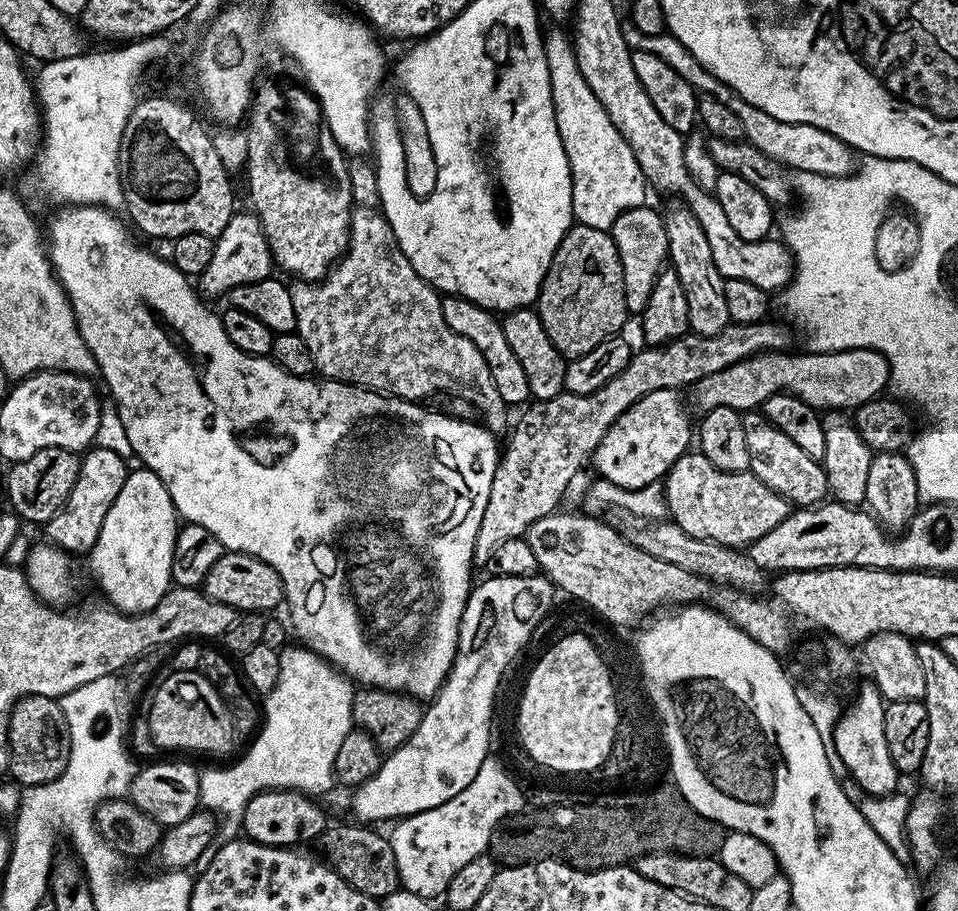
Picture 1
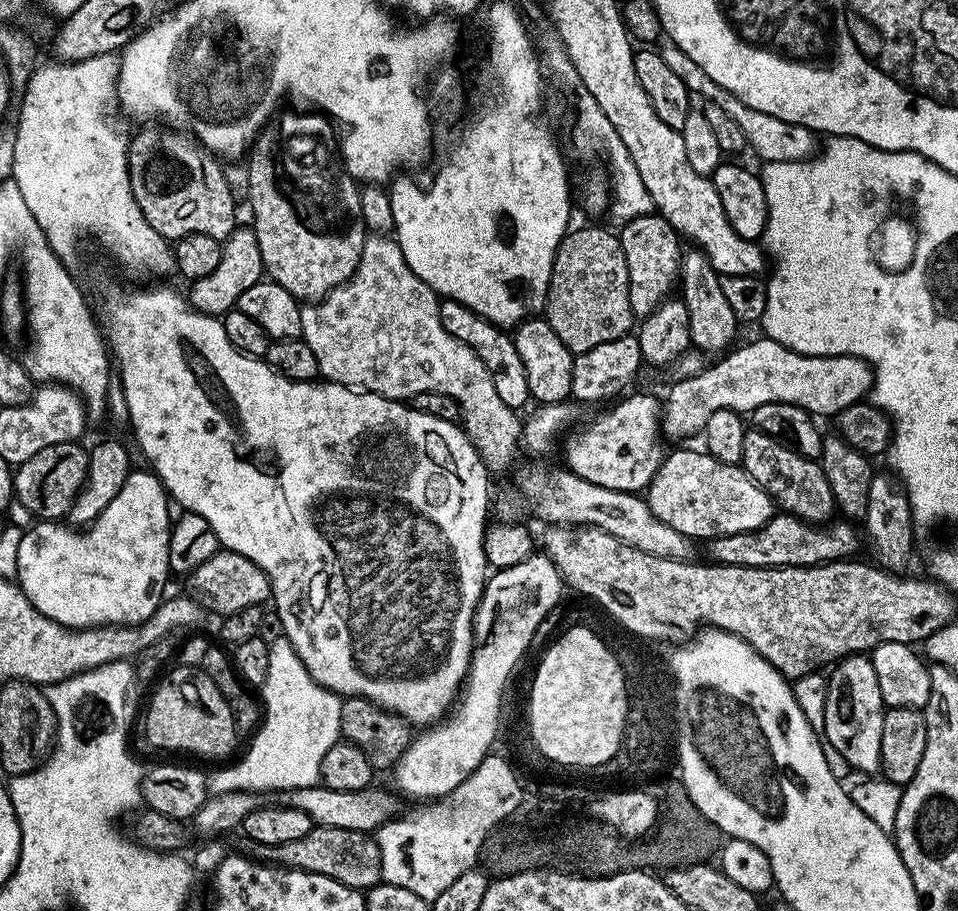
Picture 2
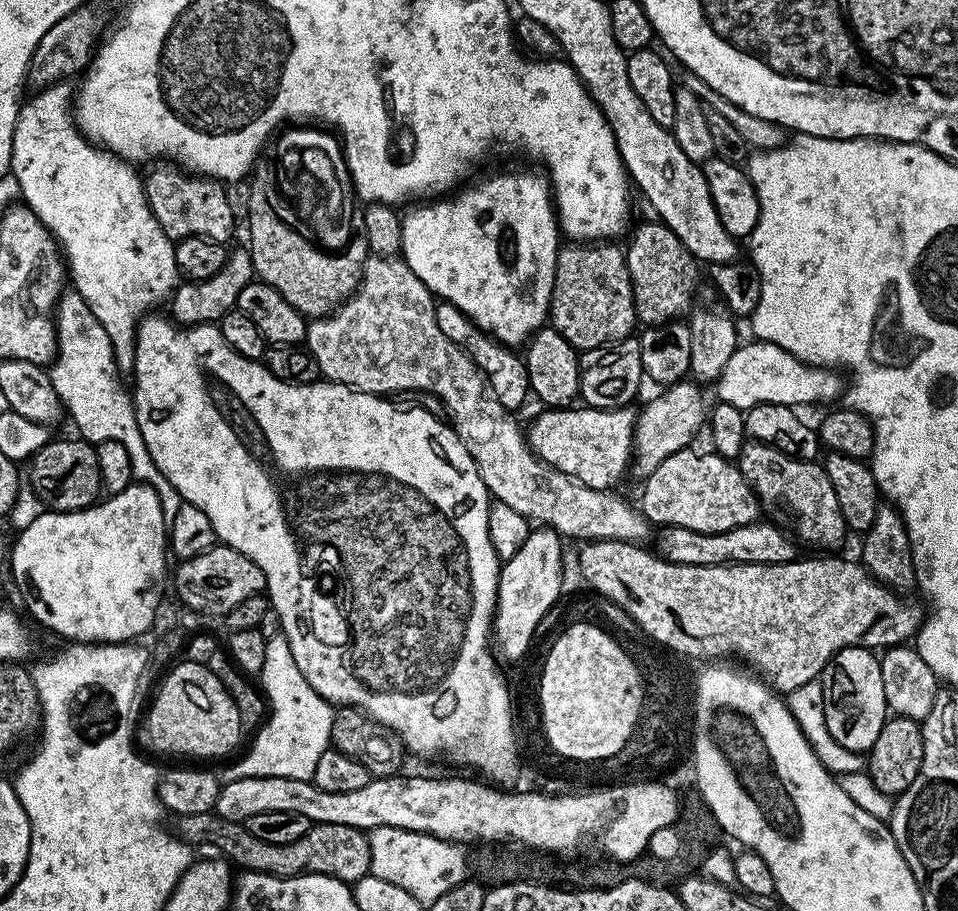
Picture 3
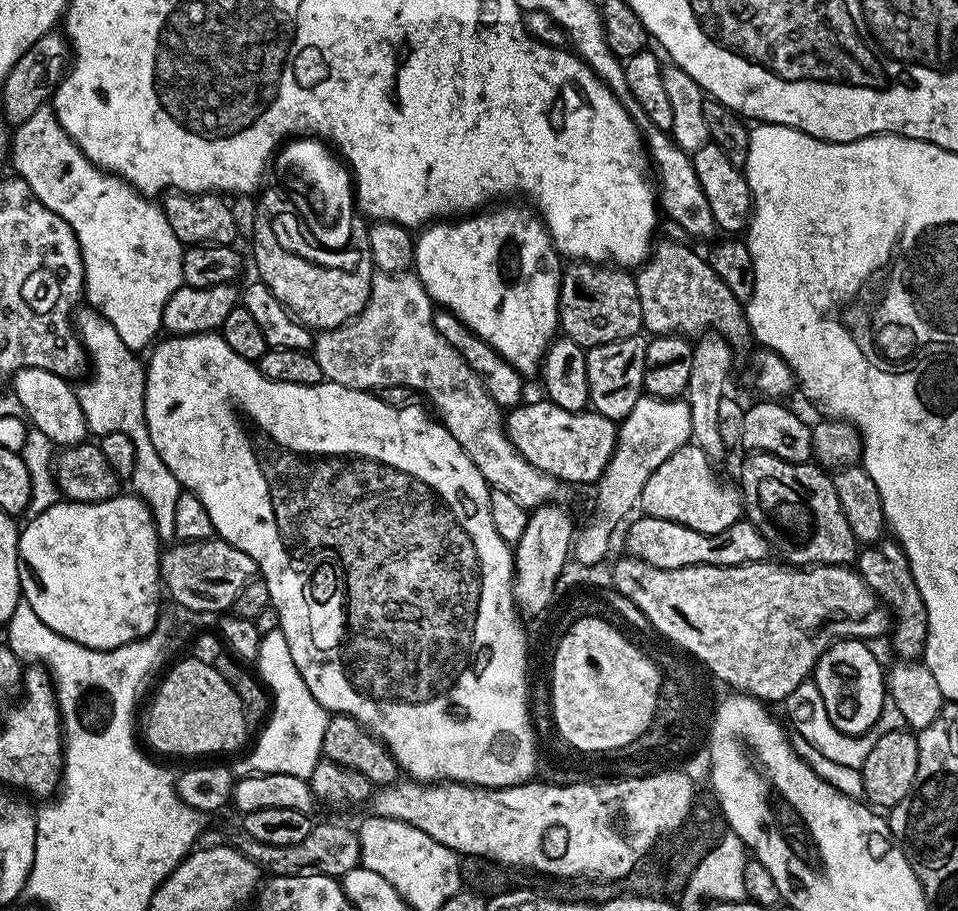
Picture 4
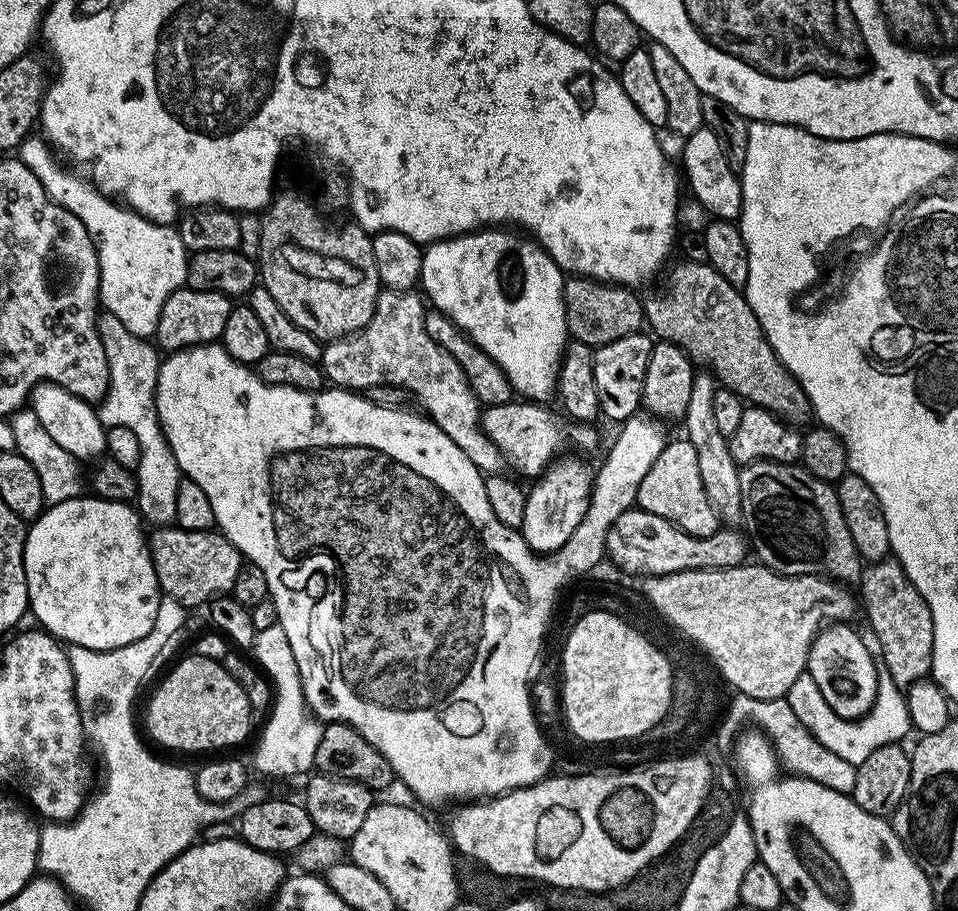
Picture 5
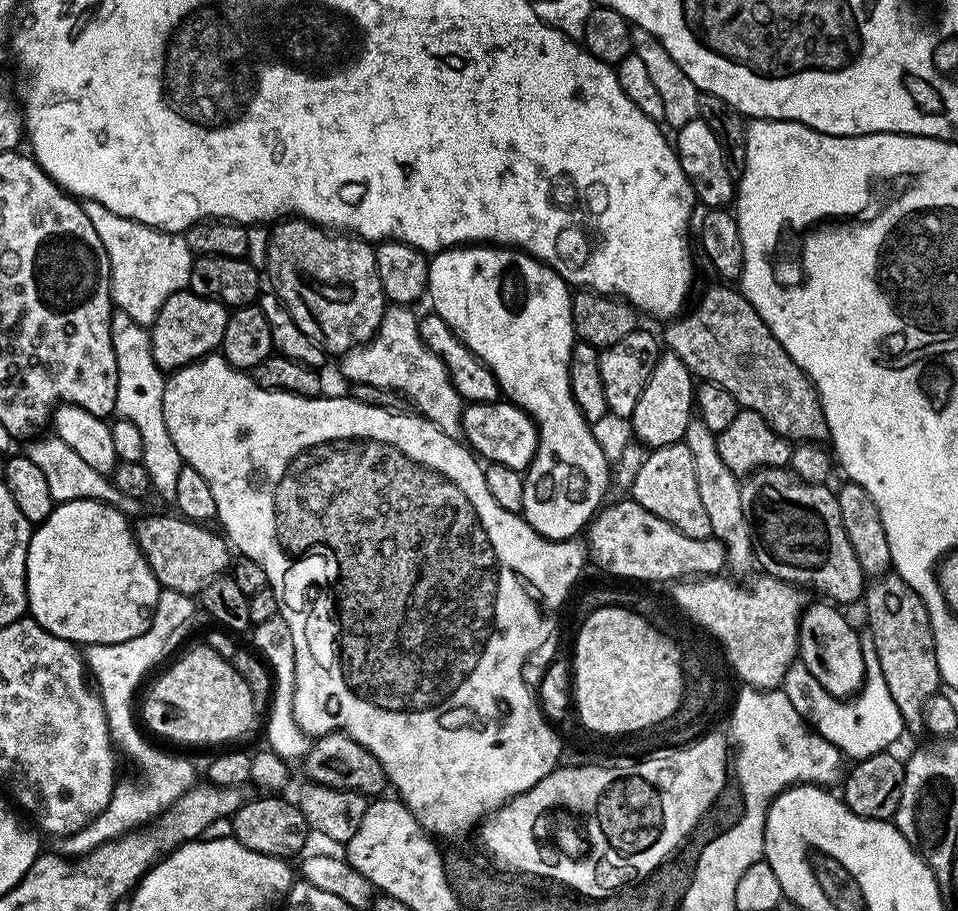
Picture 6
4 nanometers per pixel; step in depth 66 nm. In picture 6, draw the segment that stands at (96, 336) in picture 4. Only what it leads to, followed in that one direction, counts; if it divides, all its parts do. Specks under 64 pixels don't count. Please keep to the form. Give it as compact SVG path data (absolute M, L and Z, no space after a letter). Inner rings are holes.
M119 310L112 313L112 341L114 354L118 362L118 398L115 415L122 420L134 422L142 433L144 447L143 463L152 479L152 492L161 501L175 501L174 490L178 483L178 474L186 467L166 430L166 418L162 414L162 394L164 393L165 373L161 372L158 362L154 362L152 333L145 325L134 322L130 314Z

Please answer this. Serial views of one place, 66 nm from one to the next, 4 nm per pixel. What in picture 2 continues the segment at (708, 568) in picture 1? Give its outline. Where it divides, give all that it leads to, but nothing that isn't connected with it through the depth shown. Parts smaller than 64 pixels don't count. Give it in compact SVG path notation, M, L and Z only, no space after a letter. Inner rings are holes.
M528 468L520 476L523 499L533 504L532 512L548 526L583 526L601 528L606 534L614 534L622 542L654 554L658 558L691 561L693 541L678 534L674 526L666 526L654 518L647 499L643 495L622 490L610 490L606 486L594 486L573 472L556 468Z

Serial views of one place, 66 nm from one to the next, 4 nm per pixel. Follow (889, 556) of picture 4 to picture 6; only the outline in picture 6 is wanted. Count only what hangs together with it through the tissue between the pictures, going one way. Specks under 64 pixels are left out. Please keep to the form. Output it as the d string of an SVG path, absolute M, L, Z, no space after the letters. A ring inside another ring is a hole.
M895 574L873 579L862 597L863 604L868 611L866 628L873 636L874 650L877 651L890 697L894 698L909 729L923 729L928 700L942 688L932 623L926 606L922 598L918 598L918 594L914 594L914 590L910 590L910 586Z

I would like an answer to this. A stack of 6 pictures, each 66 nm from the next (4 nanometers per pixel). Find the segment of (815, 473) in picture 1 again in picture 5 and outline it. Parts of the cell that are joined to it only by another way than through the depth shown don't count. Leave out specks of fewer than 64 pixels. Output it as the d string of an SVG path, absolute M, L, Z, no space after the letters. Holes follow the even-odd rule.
M757 460L740 468L742 510L740 518L743 531L750 541L755 559L772 572L782 576L827 576L837 582L859 581L862 561L850 538L842 506L838 506L836 489L829 481L814 478L799 463L779 464L776 460Z

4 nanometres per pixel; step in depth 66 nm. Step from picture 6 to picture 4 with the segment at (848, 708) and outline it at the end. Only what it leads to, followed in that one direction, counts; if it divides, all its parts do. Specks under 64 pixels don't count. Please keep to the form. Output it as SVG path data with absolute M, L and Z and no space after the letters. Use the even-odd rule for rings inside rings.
M807 680L801 686L798 686L793 693L788 694L782 702L782 708L785 708L788 720L796 730L796 734L809 742L810 745L821 751L826 758L838 762L843 766L850 766L859 769L864 764L866 757L874 748L880 734L893 732L895 729L904 728L905 722L898 708L891 704L885 703L883 711L880 714L879 722L876 723L875 729L866 732L861 736L842 735L830 722L829 714L826 711L826 704L822 700L822 694L819 693L815 681Z

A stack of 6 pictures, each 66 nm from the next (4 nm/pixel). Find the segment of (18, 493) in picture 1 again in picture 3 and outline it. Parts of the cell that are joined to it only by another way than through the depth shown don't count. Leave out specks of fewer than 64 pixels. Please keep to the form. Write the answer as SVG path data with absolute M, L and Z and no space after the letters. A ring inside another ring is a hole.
M49 439L30 457L32 464L32 488L39 493L45 509L54 512L77 512L90 508L102 496L102 474L98 470L98 454L96 445L87 440Z

